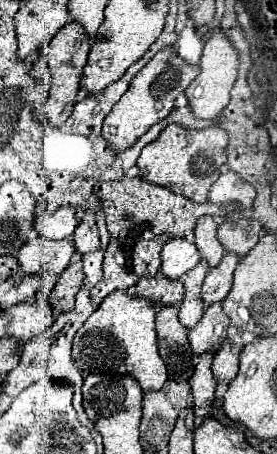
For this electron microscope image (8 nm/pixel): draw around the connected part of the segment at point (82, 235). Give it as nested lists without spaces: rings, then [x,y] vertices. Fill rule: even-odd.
[[[87,210],[83,220],[79,222],[75,234],[75,248],[79,254],[87,254],[87,252],[95,252],[99,248],[99,228],[95,222],[95,210]]]

